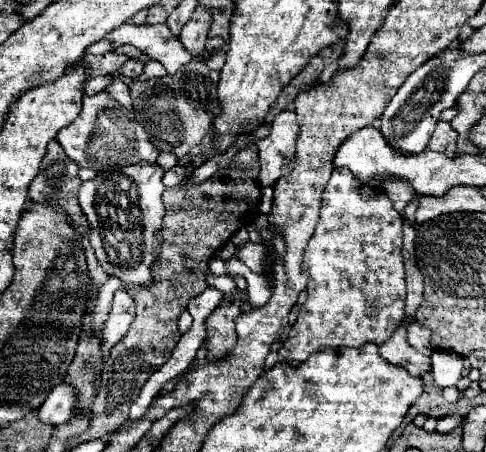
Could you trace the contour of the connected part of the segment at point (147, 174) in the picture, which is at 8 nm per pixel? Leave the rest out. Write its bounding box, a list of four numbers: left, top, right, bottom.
[78,164,166,288]

